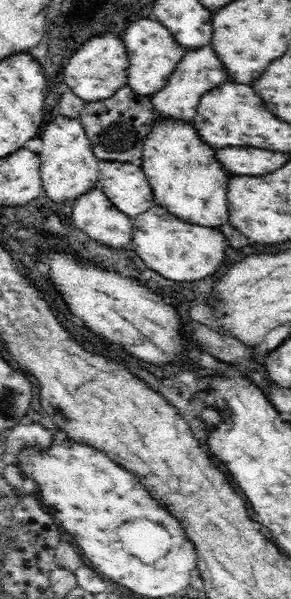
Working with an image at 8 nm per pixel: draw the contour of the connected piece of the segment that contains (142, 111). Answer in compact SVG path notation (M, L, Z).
M128 85L102 102L85 103L79 114L80 125L92 145L93 153L101 161L143 164L144 142L155 126L154 109L149 97L136 94Z

